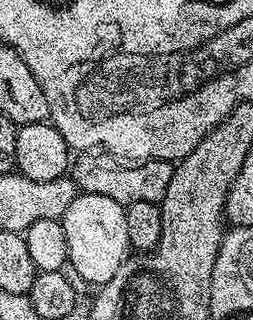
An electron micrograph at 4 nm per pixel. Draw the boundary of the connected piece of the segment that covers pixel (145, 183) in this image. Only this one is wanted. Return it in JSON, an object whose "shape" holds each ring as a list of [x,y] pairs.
{"shape":[[[95,149],[79,154],[68,172],[79,192],[100,197],[112,197],[123,205],[132,201],[152,201],[161,204],[168,193],[168,181],[172,181],[175,164],[169,159],[133,159],[113,155],[111,151]]]}

